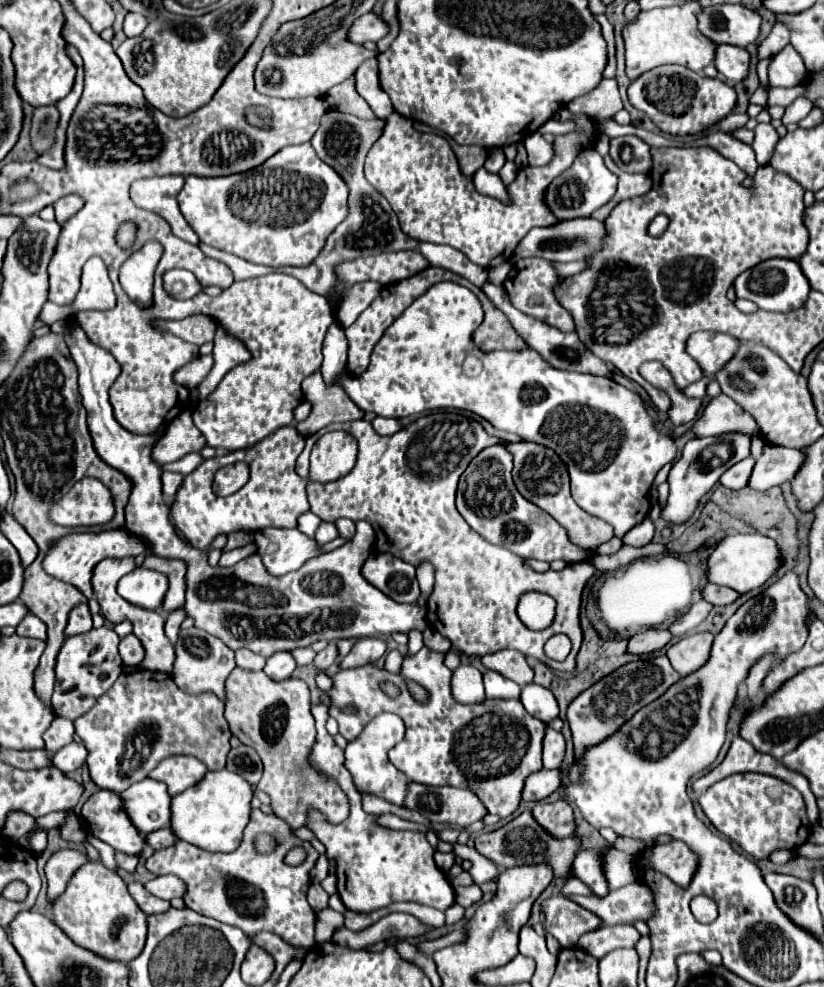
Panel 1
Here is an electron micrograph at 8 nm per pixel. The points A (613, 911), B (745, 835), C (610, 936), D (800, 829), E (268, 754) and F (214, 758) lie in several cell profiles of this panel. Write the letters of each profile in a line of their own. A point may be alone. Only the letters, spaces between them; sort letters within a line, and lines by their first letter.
A
B D
C
E
F

